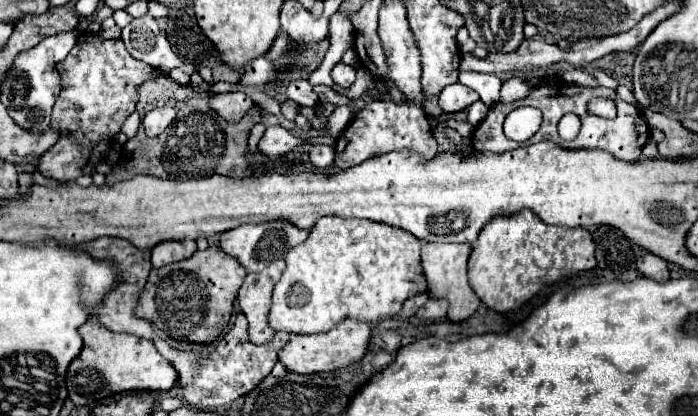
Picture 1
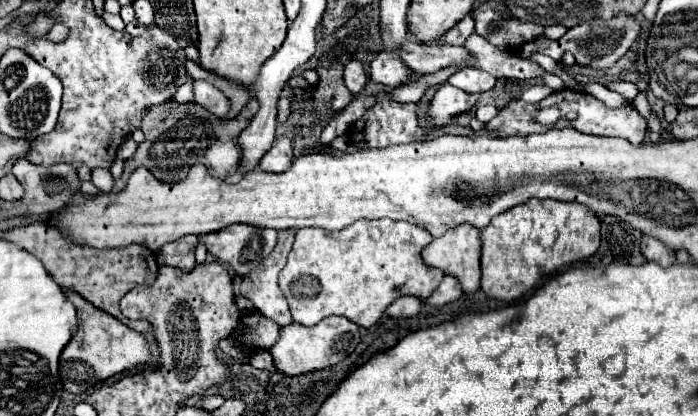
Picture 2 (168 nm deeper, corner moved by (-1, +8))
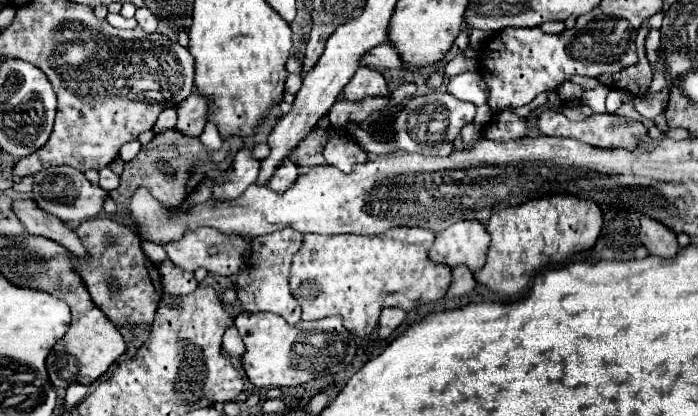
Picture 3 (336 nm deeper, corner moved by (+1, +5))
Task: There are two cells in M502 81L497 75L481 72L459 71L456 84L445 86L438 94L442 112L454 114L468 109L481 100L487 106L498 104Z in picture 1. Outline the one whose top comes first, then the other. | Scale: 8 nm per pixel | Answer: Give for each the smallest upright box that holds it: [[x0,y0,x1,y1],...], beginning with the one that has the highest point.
[[458,71,502,106],[438,81,480,114]]

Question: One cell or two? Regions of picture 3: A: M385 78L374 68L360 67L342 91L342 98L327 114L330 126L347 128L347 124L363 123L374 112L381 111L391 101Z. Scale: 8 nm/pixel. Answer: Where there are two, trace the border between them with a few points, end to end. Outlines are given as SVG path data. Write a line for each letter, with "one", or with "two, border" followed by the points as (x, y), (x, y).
A: two, border (388, 96), (367, 96), (360, 101), (342, 98)

